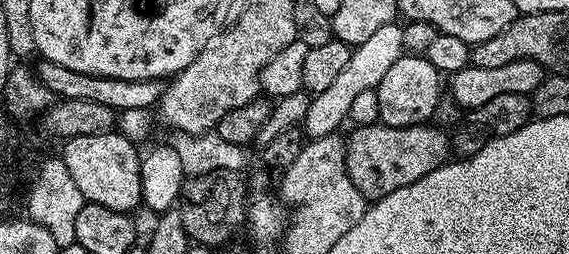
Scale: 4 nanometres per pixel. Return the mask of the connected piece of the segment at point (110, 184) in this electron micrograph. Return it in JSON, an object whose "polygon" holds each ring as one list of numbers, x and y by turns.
{"polygon":[[121,132,97,134,96,136,76,136,65,139,66,146,60,151,62,163,68,168,76,188,80,188,86,202,104,204,104,208,134,212,142,206,140,188,140,150]]}

